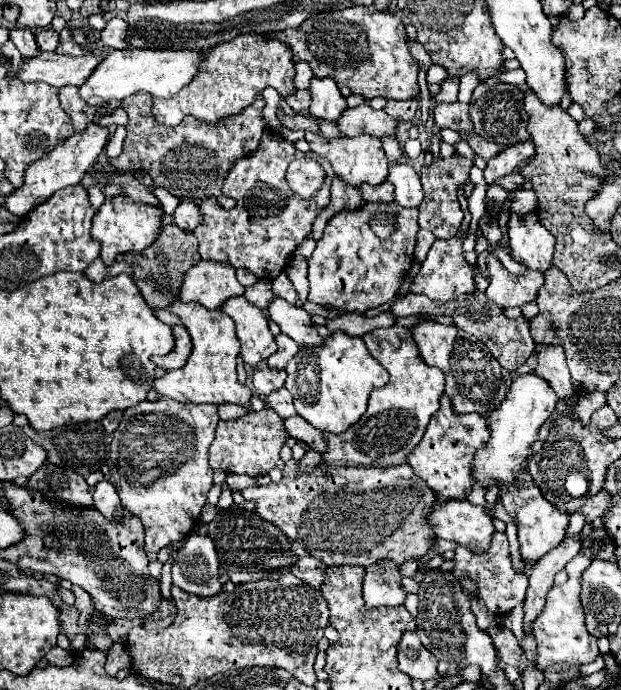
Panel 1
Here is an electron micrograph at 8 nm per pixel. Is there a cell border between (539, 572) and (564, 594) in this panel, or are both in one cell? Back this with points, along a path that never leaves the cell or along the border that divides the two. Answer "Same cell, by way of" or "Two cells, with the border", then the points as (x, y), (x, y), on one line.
Two cells, with the border (533, 663), (537, 645), (535, 639), (530, 634), (531, 622), (534, 622), (534, 619), (541, 613), (548, 591), (555, 584)

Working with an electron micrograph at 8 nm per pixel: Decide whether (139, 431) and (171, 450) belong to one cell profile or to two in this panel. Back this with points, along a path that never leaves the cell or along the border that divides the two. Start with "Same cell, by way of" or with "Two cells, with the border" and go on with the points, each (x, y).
Same cell, by way of (141, 430)

